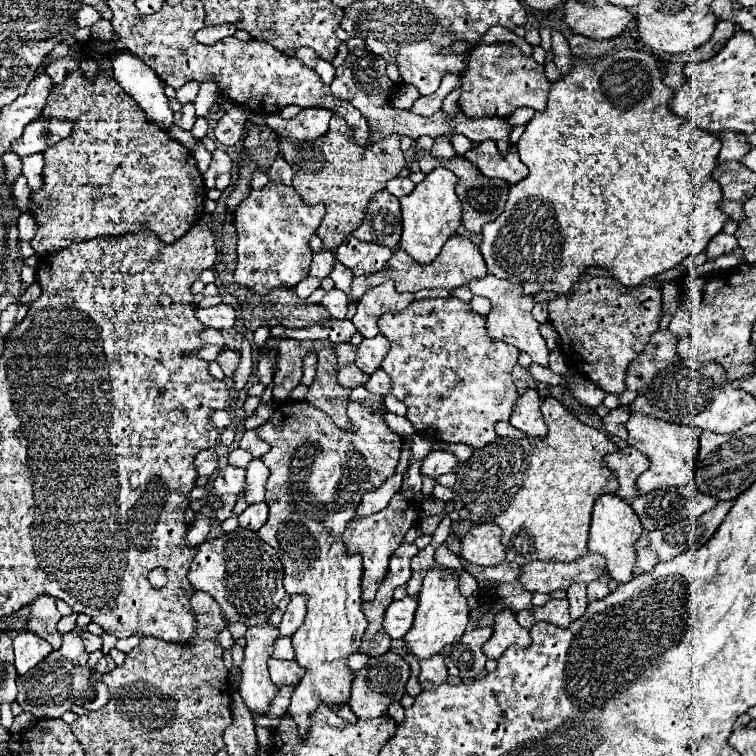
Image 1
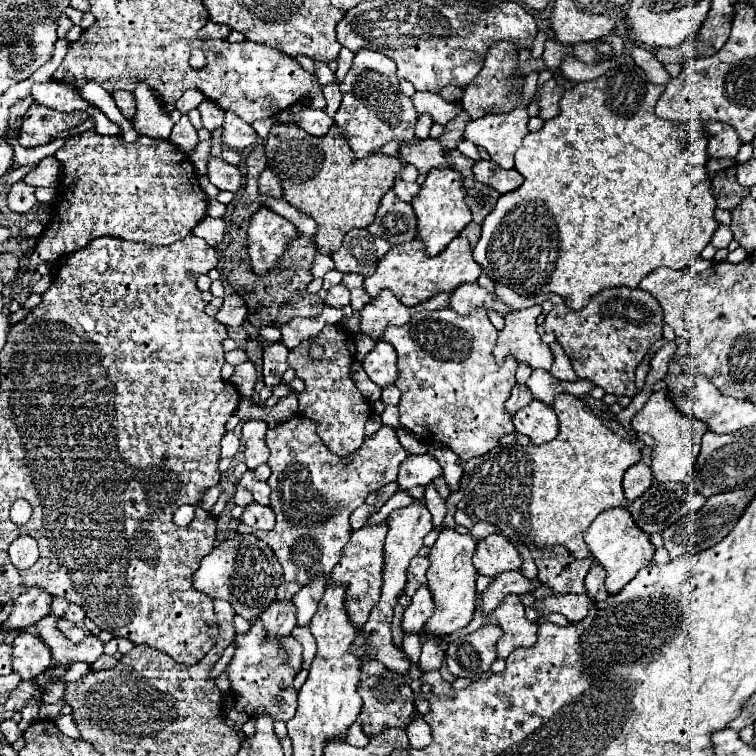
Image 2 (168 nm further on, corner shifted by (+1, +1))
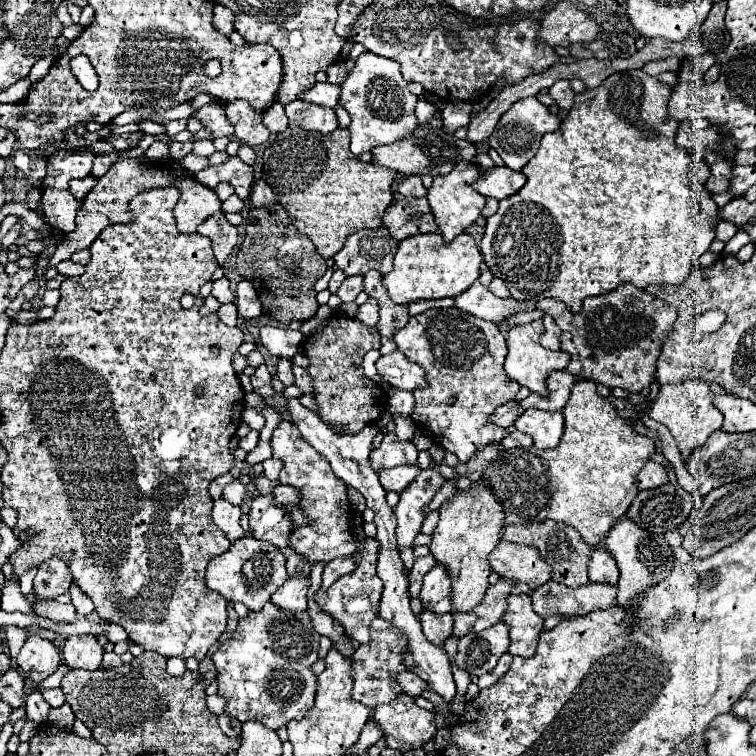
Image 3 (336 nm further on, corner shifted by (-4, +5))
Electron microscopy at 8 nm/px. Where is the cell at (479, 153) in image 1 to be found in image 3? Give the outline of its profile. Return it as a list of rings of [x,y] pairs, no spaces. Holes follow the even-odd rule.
[[[489,167],[483,169],[483,175],[473,183],[473,189],[479,191],[485,197],[495,197],[495,199],[505,199],[513,193],[517,193],[525,185],[527,177],[519,171],[513,171],[509,167]]]

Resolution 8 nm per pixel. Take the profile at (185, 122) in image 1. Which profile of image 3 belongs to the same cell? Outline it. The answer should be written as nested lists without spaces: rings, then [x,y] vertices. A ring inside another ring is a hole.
[[[197,139],[197,141],[193,141],[193,151],[191,153],[209,157],[213,151],[215,151],[215,147],[213,147],[213,143],[209,139]]]

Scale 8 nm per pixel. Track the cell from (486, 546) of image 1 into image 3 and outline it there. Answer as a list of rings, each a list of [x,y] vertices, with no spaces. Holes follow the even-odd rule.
[[[501,539],[499,545],[491,551],[489,565],[501,577],[523,581],[531,589],[537,589],[551,579],[549,565],[533,547],[517,545],[505,539]]]

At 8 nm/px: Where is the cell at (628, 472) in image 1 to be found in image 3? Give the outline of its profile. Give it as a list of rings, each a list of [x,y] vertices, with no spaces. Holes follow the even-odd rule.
[[[647,461],[645,463],[645,467],[637,473],[637,489],[641,491],[641,489],[653,489],[653,487],[661,487],[661,485],[665,485],[669,479],[667,479],[667,473],[665,473],[665,469],[659,465],[659,463],[655,463],[655,461]]]

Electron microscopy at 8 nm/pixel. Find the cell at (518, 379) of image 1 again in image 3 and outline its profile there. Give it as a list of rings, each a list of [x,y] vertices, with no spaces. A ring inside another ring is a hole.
[[[513,399],[513,401],[505,403],[505,405],[501,405],[501,407],[493,413],[493,423],[501,425],[501,427],[511,427],[521,413],[523,413],[523,409],[521,409],[519,401]]]

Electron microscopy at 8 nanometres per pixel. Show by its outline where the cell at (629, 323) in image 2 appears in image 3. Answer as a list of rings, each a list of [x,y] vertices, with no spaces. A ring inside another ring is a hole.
[[[621,285],[605,295],[585,299],[583,309],[579,313],[567,311],[565,303],[561,303],[557,299],[541,299],[537,303],[537,309],[551,315],[555,319],[557,327],[561,329],[561,337],[559,337],[561,349],[571,355],[571,361],[567,365],[569,373],[579,375],[583,379],[593,379],[597,383],[603,383],[605,387],[621,387],[629,393],[639,393],[641,389],[649,387],[649,383],[653,381],[657,355],[677,319],[677,309],[673,305],[669,305],[657,297],[651,297],[647,291],[637,289],[633,285]]]

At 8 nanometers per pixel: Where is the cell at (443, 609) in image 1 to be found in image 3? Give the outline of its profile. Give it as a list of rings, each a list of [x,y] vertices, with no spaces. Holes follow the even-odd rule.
[[[475,481],[467,493],[457,491],[449,503],[441,509],[441,521],[433,531],[433,541],[429,545],[431,555],[439,565],[443,565],[451,579],[451,605],[453,613],[471,613],[489,587],[487,577],[491,573],[487,555],[495,549],[503,535],[503,511],[501,505],[493,499],[485,481]]]

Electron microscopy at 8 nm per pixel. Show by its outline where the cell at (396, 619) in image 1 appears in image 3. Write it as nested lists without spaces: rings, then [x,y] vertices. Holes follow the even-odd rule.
[[[435,565],[423,579],[423,589],[419,595],[425,609],[443,615],[451,611],[449,601],[449,577],[441,565]]]

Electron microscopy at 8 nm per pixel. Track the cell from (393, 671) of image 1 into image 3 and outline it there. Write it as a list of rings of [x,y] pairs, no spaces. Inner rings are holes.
[[[405,693],[389,705],[373,707],[373,721],[383,729],[385,745],[403,751],[423,747],[437,731],[433,713],[417,707],[415,699]]]

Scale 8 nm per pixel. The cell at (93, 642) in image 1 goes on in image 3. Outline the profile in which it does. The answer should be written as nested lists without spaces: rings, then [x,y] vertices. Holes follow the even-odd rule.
[[[95,635],[71,636],[63,647],[63,661],[73,669],[77,667],[77,669],[93,671],[99,669],[103,653],[105,651]]]

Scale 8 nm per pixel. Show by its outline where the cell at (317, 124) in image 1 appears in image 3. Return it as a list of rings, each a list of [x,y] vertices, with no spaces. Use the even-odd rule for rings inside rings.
[[[305,101],[287,103],[285,113],[289,117],[289,127],[291,129],[299,127],[299,129],[307,129],[307,131],[331,133],[339,127],[333,109],[311,105],[311,103],[305,103]]]

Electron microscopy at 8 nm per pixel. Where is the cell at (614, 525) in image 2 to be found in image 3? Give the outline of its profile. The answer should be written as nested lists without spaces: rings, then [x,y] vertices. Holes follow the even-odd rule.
[[[619,517],[605,537],[605,549],[611,553],[611,557],[617,561],[617,567],[621,571],[619,577],[619,591],[617,591],[617,603],[629,605],[631,599],[641,595],[645,587],[651,587],[653,583],[665,579],[673,567],[673,551],[671,547],[657,535],[641,529],[637,523],[633,523],[629,517]]]

